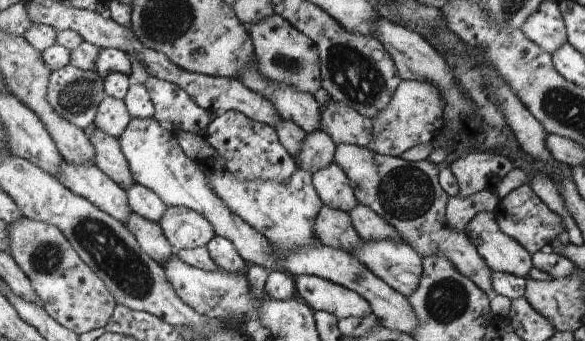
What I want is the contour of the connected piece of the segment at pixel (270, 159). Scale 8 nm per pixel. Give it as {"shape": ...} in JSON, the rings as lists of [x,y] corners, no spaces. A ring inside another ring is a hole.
{"shape":[[[240,112],[218,113],[207,126],[205,138],[225,161],[226,168],[239,180],[285,182],[298,169],[294,158],[285,150],[277,131],[272,126],[251,120]]]}

